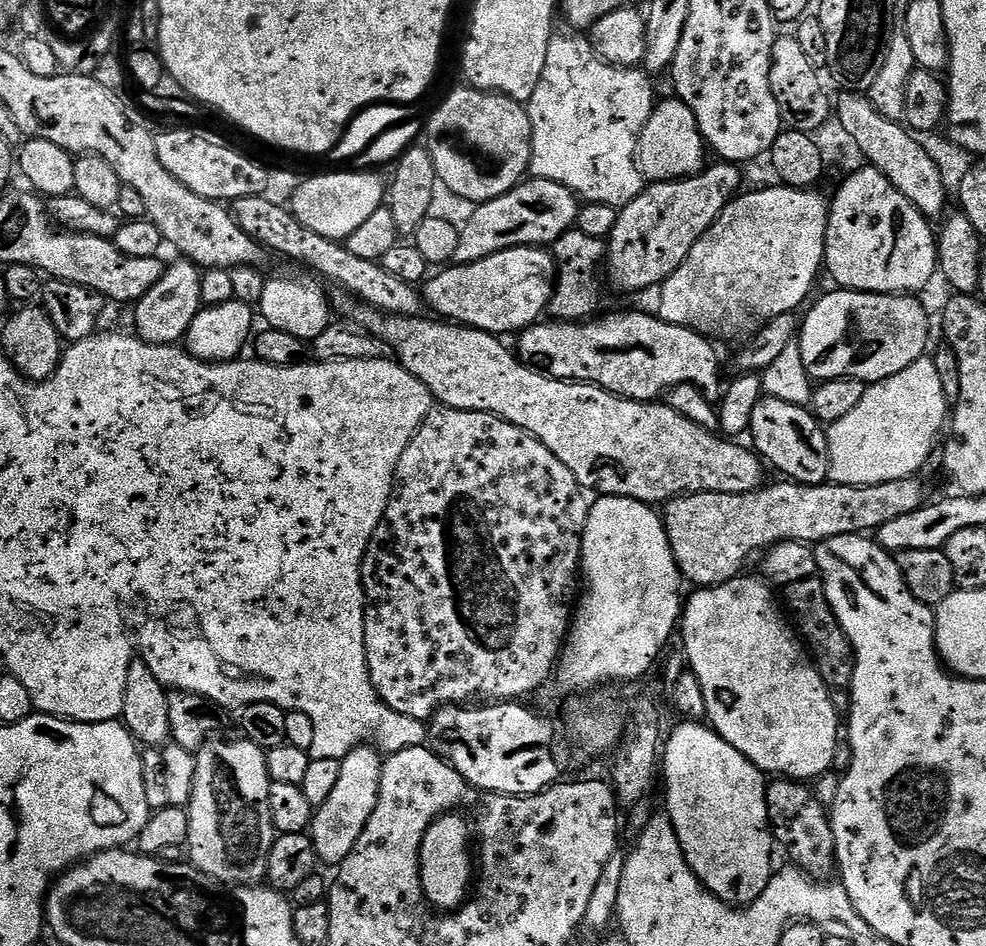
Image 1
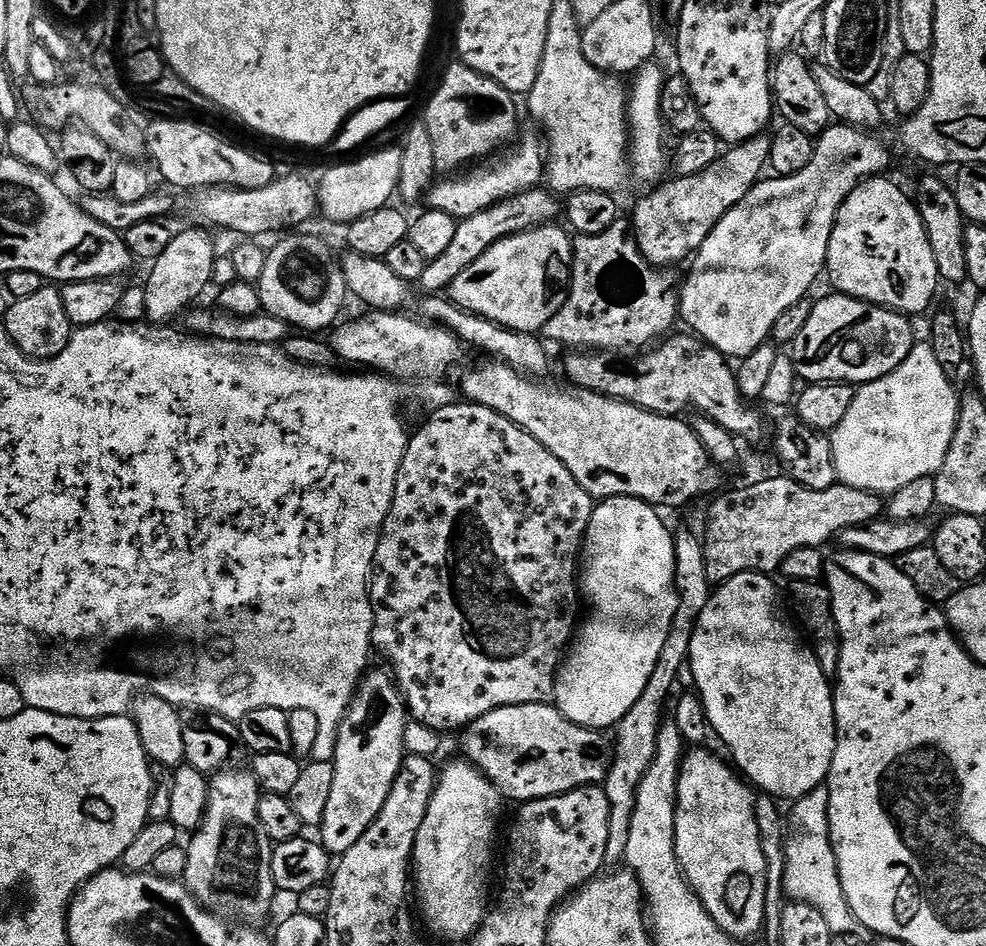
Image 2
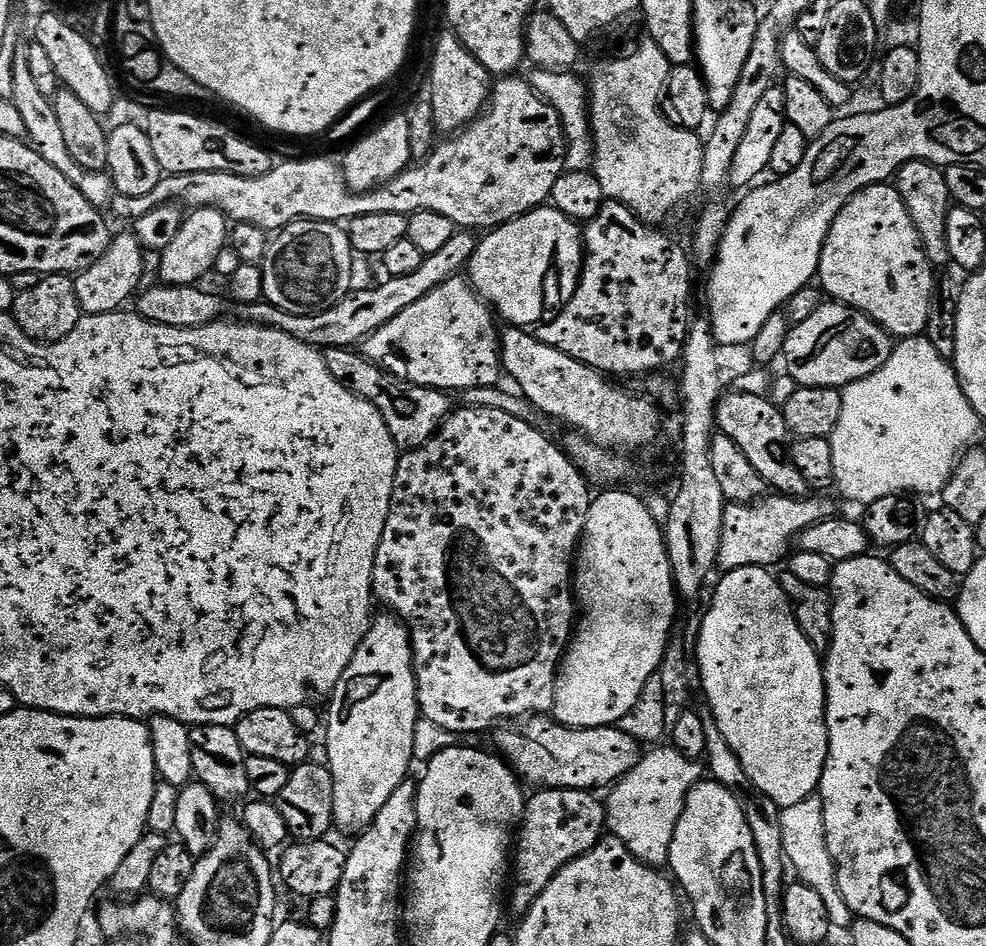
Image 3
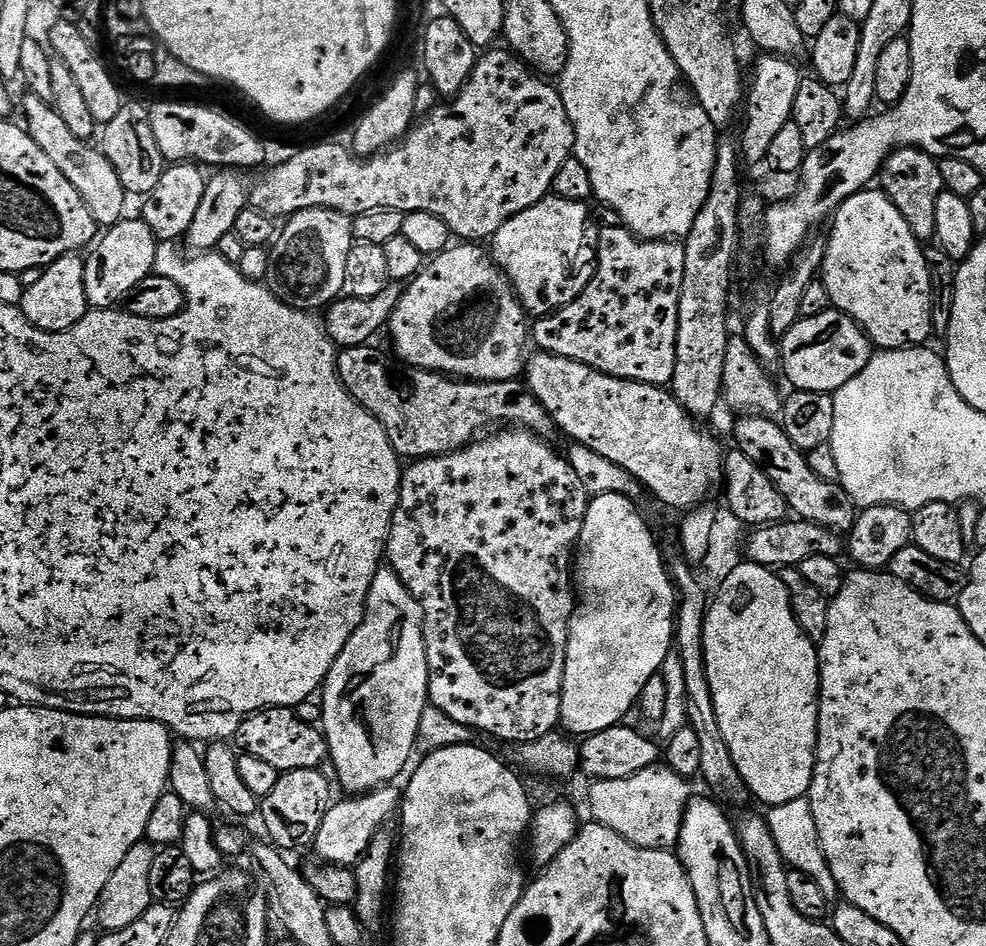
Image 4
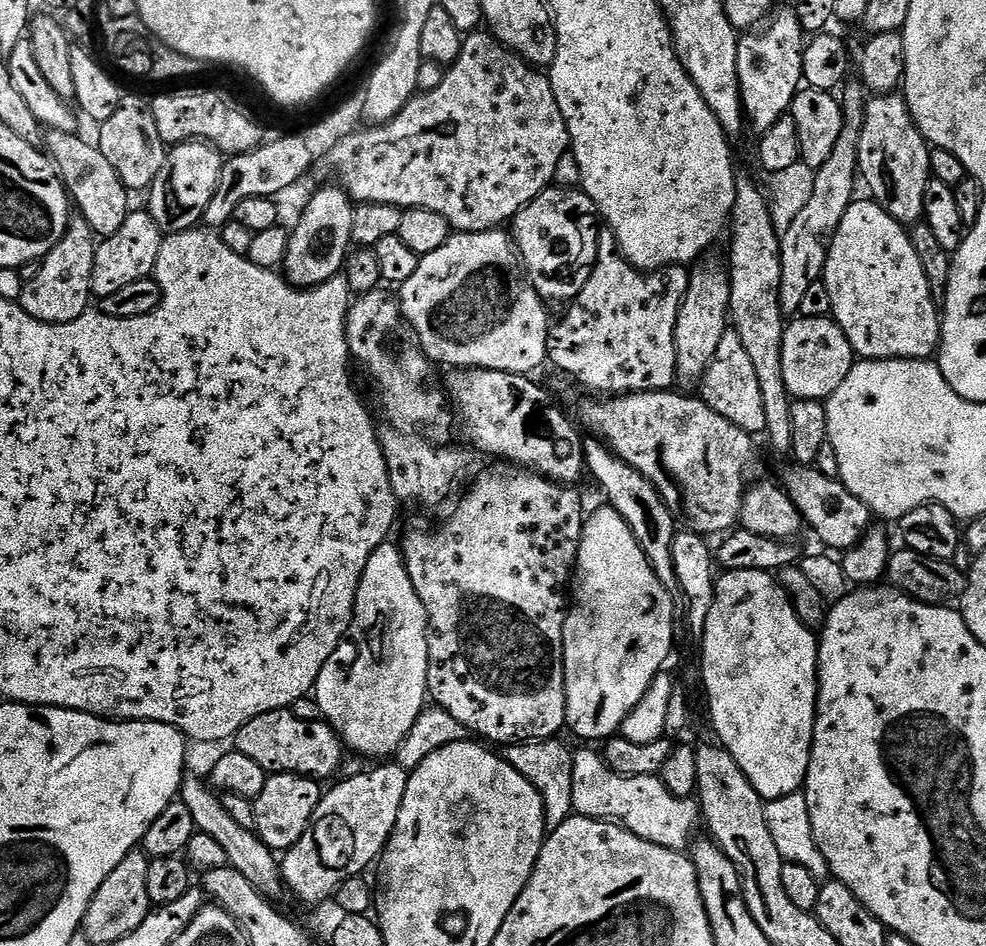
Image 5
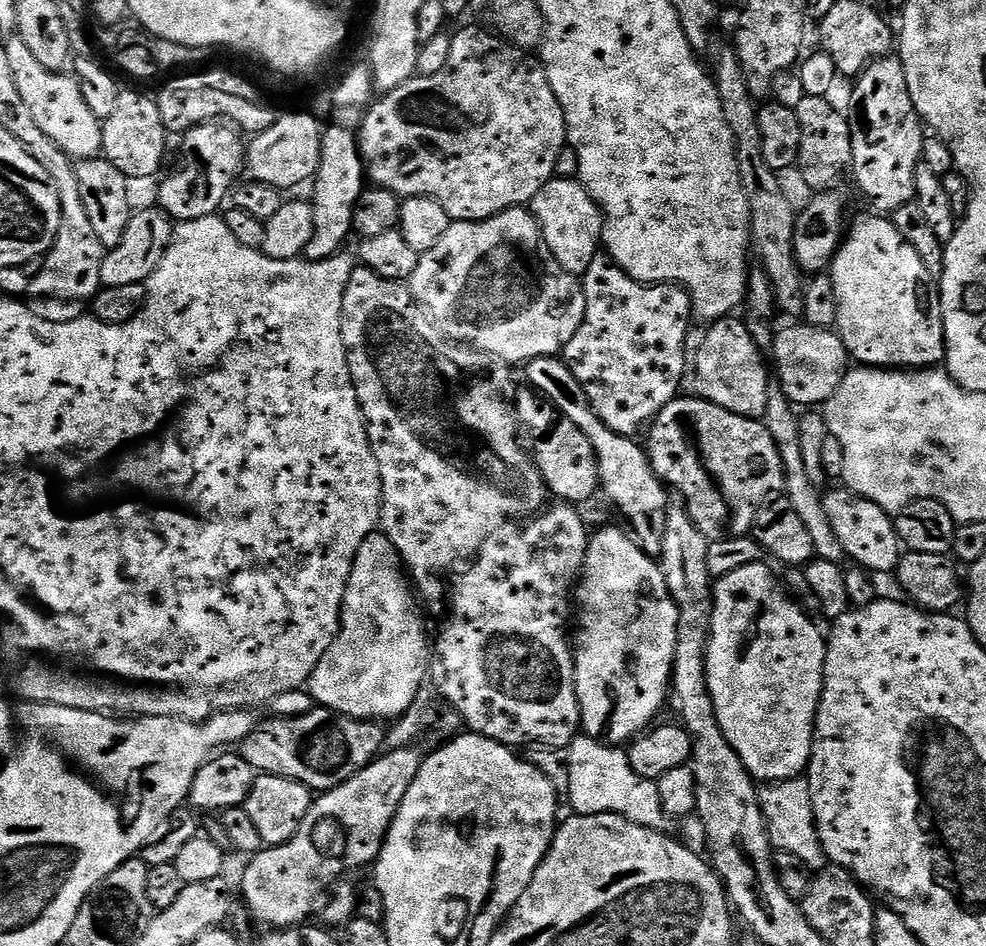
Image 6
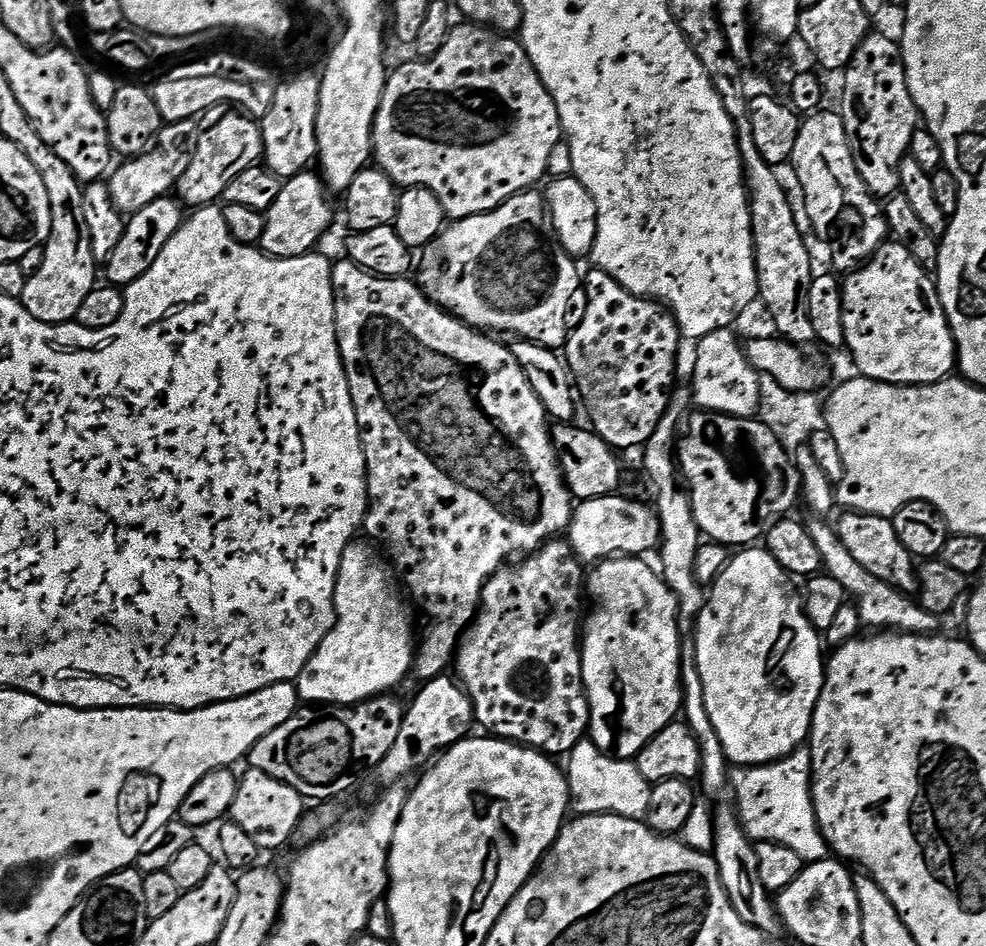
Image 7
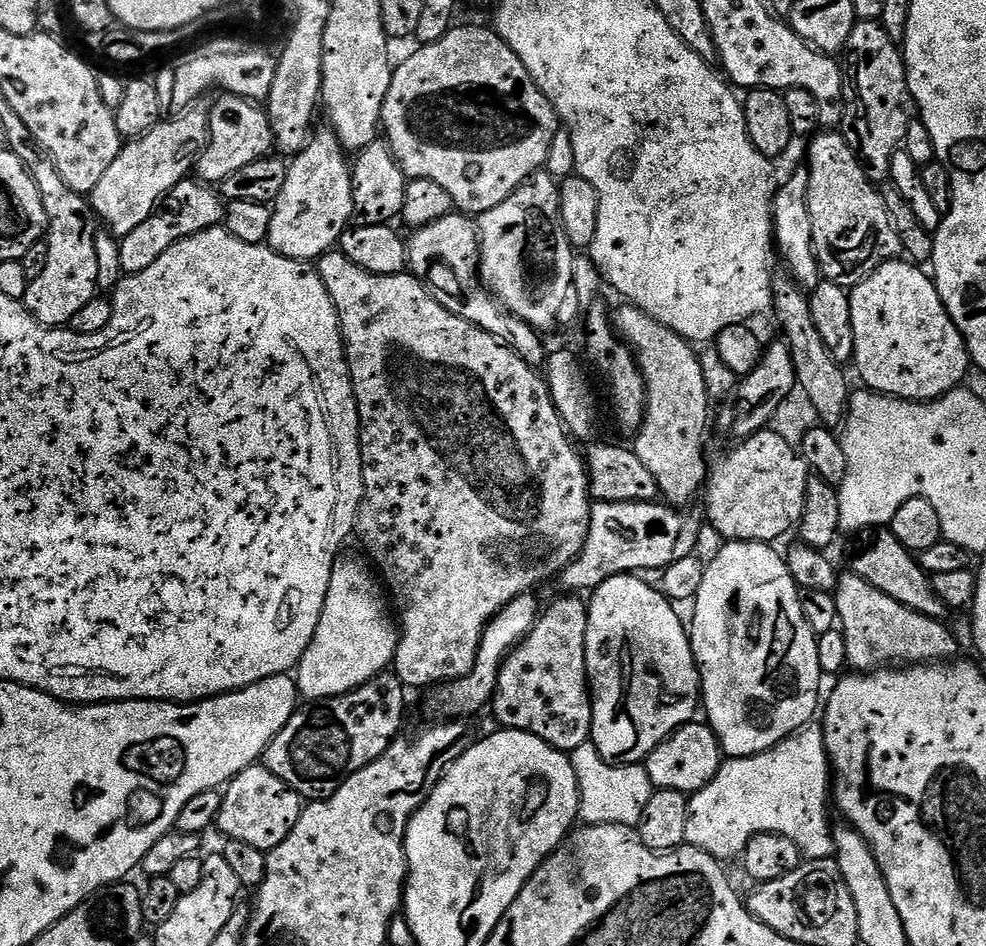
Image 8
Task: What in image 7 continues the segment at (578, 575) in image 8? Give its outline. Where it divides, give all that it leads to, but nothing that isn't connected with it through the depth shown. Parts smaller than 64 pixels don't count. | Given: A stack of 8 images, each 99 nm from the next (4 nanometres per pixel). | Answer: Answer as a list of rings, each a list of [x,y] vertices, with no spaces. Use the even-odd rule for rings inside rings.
[[[624,494],[579,501],[572,509],[572,522],[566,539],[572,551],[585,565],[592,566],[601,560],[617,556],[643,557],[660,543],[660,520],[651,507],[627,500]]]

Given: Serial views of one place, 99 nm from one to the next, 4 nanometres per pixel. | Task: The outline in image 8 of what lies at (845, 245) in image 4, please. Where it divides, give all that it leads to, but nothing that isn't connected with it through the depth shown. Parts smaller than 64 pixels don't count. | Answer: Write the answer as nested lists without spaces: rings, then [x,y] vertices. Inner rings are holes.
[[[904,258],[887,260],[882,266],[878,266],[872,271],[861,284],[856,285],[850,292],[850,322],[854,326],[854,368],[860,371],[860,376],[864,379],[865,389],[879,392],[881,396],[896,396],[900,400],[936,400],[939,396],[945,396],[955,388],[961,387],[965,383],[964,375],[970,369],[970,357],[968,347],[964,341],[964,335],[958,330],[958,326],[950,318],[946,306],[936,289],[935,279],[923,267],[909,262]]]

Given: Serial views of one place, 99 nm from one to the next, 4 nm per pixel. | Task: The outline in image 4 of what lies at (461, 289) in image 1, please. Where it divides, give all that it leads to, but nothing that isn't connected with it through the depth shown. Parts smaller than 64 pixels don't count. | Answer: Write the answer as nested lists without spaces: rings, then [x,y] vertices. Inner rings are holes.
[[[549,194],[534,206],[514,214],[514,218],[507,220],[496,235],[491,237],[492,259],[501,272],[508,275],[508,281],[520,297],[524,311],[533,317],[547,316],[558,308],[566,307],[574,298],[578,298],[578,294],[582,294],[582,290],[590,282],[596,269],[597,245],[593,237],[592,240],[588,237],[588,207],[585,202],[570,202],[566,198]]]

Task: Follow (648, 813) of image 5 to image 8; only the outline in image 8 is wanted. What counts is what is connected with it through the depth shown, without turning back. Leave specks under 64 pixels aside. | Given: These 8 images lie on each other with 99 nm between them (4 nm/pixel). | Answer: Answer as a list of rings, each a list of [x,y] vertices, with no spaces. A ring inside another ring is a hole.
[[[591,742],[578,746],[570,755],[580,791],[579,819],[585,825],[639,825],[642,810],[646,810],[646,802],[650,802],[654,791],[650,782],[650,774],[646,774],[643,763],[610,764],[600,757],[598,750]]]

